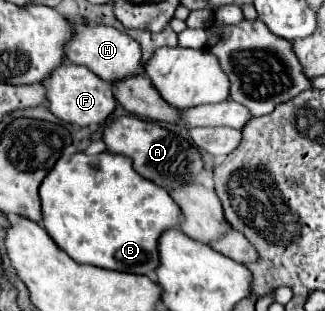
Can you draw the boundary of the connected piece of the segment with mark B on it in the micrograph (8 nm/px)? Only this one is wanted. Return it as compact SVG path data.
M75 152L71 156L61 156L61 162L57 162L57 166L53 166L53 170L45 176L41 188L39 188L39 196L41 196L41 206L43 206L43 226L45 230L49 232L49 236L55 240L57 246L61 246L61 250L65 250L75 262L79 264L91 264L91 266L97 266L97 268L109 268L109 270L119 270L119 272L131 272L131 274L145 274L149 276L151 280L155 280L155 270L159 266L159 252L157 252L157 246L159 246L159 236L169 230L169 228L177 228L179 222L181 222L181 210L179 206L175 204L175 200L169 196L167 190L163 190L161 186L153 184L151 180L145 180L141 178L133 166L131 166L131 160L125 158L125 156L119 156L119 154L111 154L111 152L103 152L103 154L97 154L97 156L89 156L85 152Z

